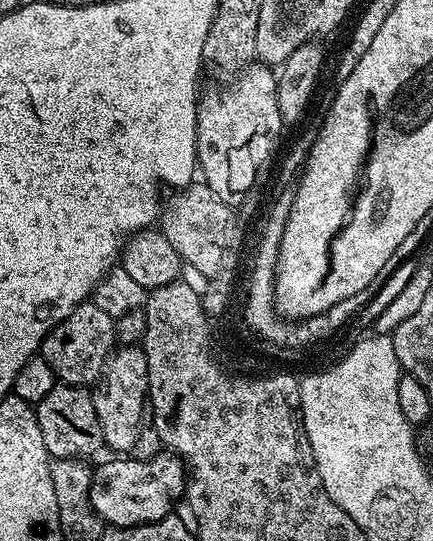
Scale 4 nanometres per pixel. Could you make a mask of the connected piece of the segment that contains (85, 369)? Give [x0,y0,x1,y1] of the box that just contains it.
[39,301,117,388]

